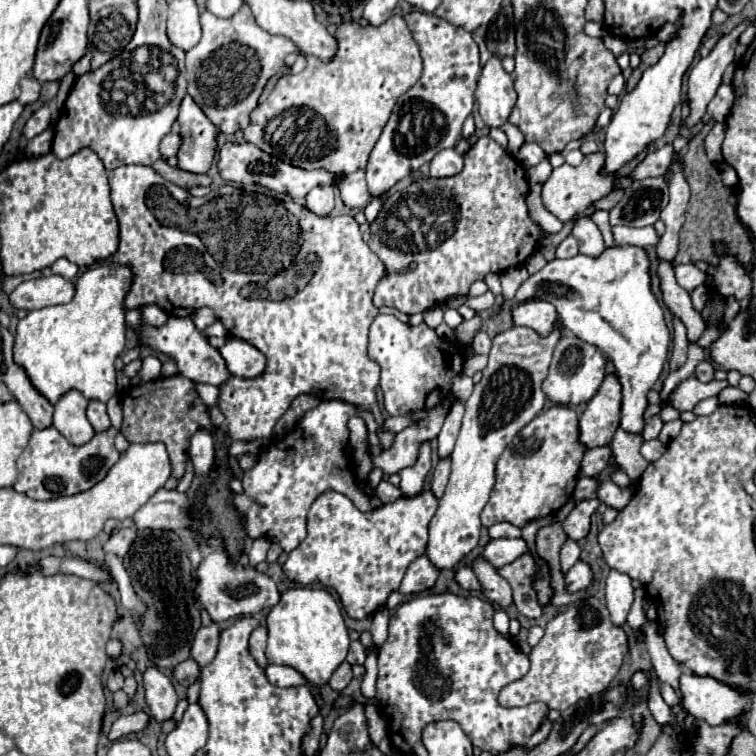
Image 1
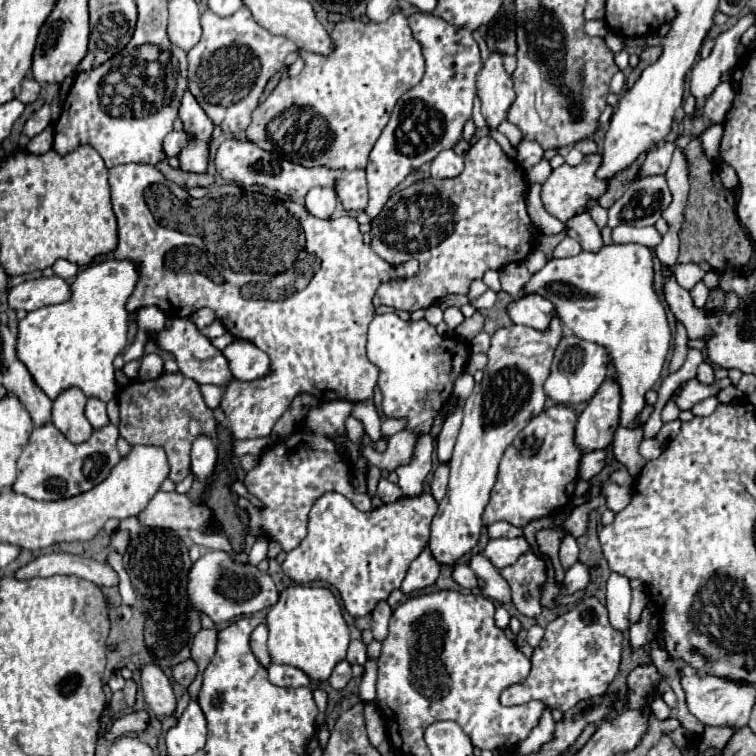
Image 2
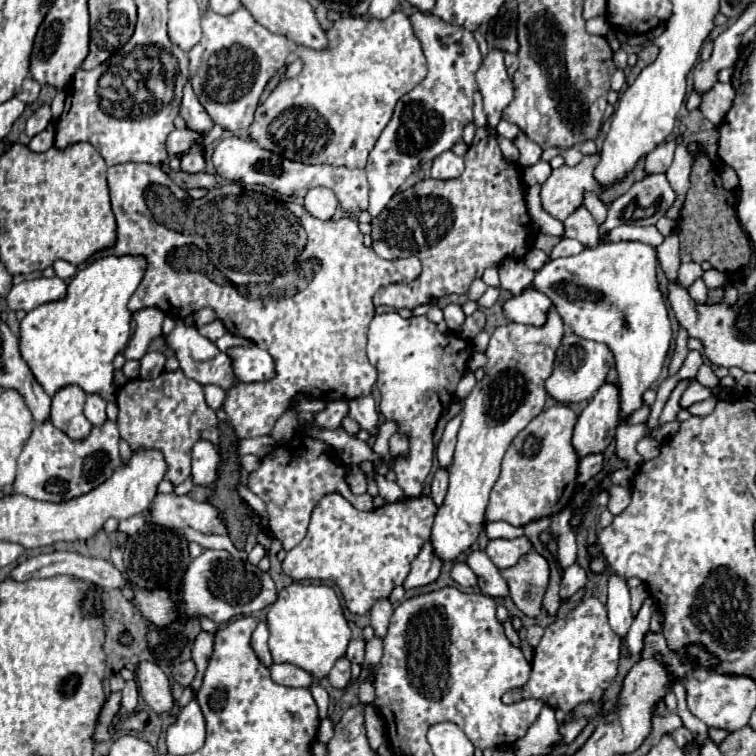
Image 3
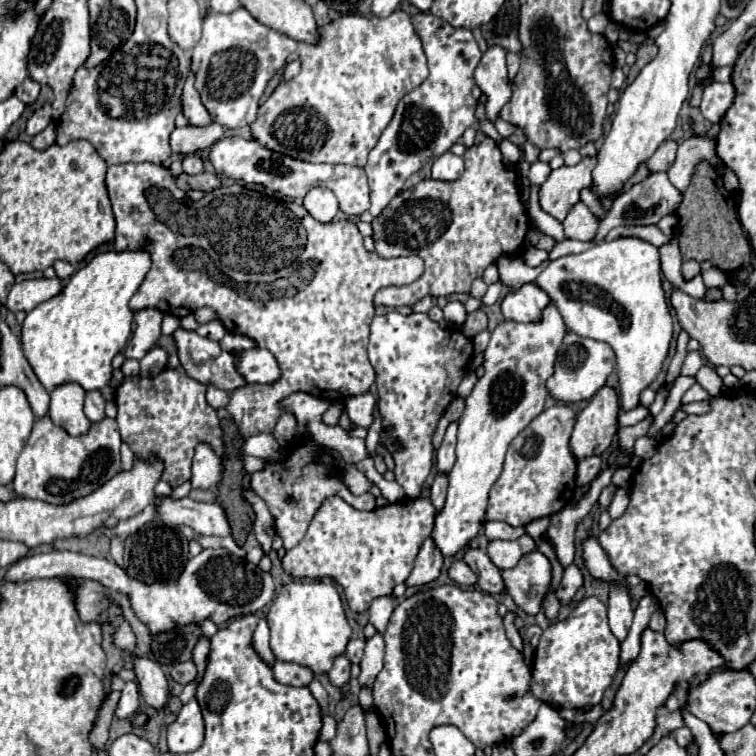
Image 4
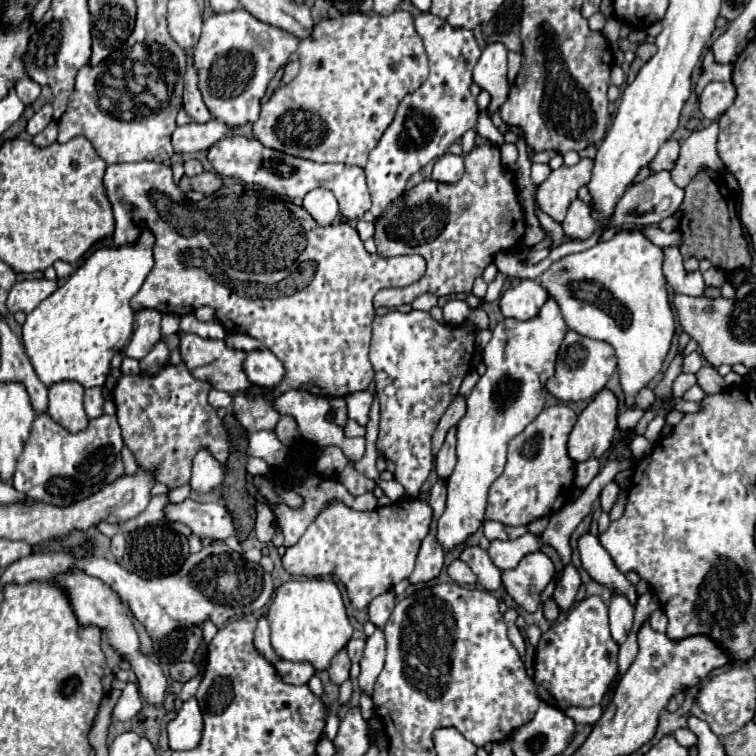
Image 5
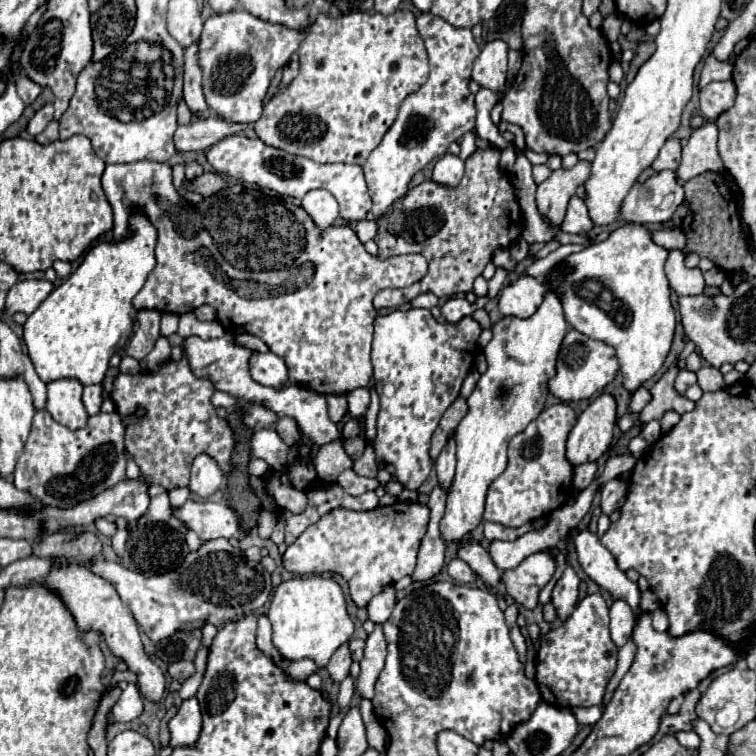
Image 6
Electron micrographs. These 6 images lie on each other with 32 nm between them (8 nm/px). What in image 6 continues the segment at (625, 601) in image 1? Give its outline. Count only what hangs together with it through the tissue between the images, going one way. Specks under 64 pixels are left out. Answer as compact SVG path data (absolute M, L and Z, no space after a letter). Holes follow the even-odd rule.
M614 600L610 606L610 636L616 646L624 646L634 628L634 614L624 600Z

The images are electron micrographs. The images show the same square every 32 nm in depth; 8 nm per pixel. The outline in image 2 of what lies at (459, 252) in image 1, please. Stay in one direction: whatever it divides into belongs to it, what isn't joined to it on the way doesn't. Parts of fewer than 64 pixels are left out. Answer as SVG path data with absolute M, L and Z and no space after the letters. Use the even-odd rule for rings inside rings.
M492 136L480 138L464 154L464 160L466 168L460 176L446 180L428 178L416 182L410 188L392 194L384 210L372 220L370 246L380 258L392 264L410 258L416 258L420 262L420 272L414 278L382 284L374 296L374 306L386 304L396 310L408 312L428 308L432 302L438 302L448 294L466 294L470 282L482 278L486 270L500 270L508 262L522 262L526 254L532 250L532 240L538 238L538 230L534 228L526 212L524 170L500 150L498 142Z

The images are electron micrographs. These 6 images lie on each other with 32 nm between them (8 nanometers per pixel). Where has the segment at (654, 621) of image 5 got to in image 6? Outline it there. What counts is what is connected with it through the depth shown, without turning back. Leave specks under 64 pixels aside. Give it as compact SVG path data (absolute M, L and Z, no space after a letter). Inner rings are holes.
M658 608L658 610L654 610L652 612L652 626L658 630L658 632L666 632L668 630L668 614L662 610L662 608Z

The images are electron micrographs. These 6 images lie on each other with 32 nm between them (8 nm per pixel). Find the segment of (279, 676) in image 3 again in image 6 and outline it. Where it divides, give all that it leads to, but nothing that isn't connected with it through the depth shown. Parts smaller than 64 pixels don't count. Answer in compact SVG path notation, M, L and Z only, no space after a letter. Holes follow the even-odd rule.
M310 658L296 660L296 662L282 662L282 668L290 674L292 680L306 680L306 676L310 676L318 670L316 662L310 660Z

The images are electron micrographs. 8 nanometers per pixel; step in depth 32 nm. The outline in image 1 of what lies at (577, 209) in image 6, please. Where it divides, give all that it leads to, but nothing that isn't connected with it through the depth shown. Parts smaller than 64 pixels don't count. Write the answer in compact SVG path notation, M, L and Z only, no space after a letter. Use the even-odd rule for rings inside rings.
M590 216L576 218L574 228L572 228L572 236L576 236L576 240L580 244L580 254L598 256L606 248L602 234L600 234L598 226L592 222Z

